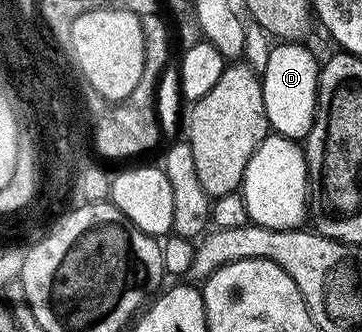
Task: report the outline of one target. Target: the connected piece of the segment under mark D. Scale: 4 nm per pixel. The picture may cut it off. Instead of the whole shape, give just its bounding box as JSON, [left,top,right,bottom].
[261,42,320,141]

